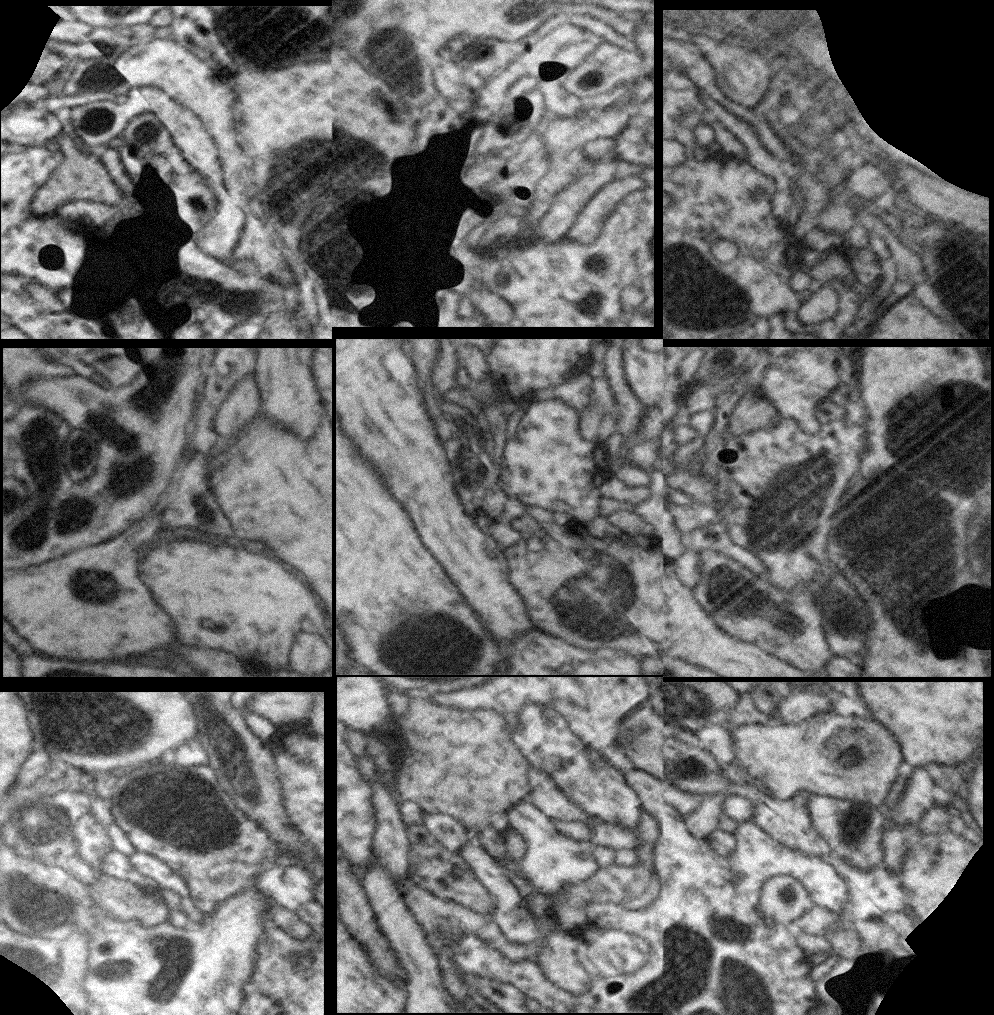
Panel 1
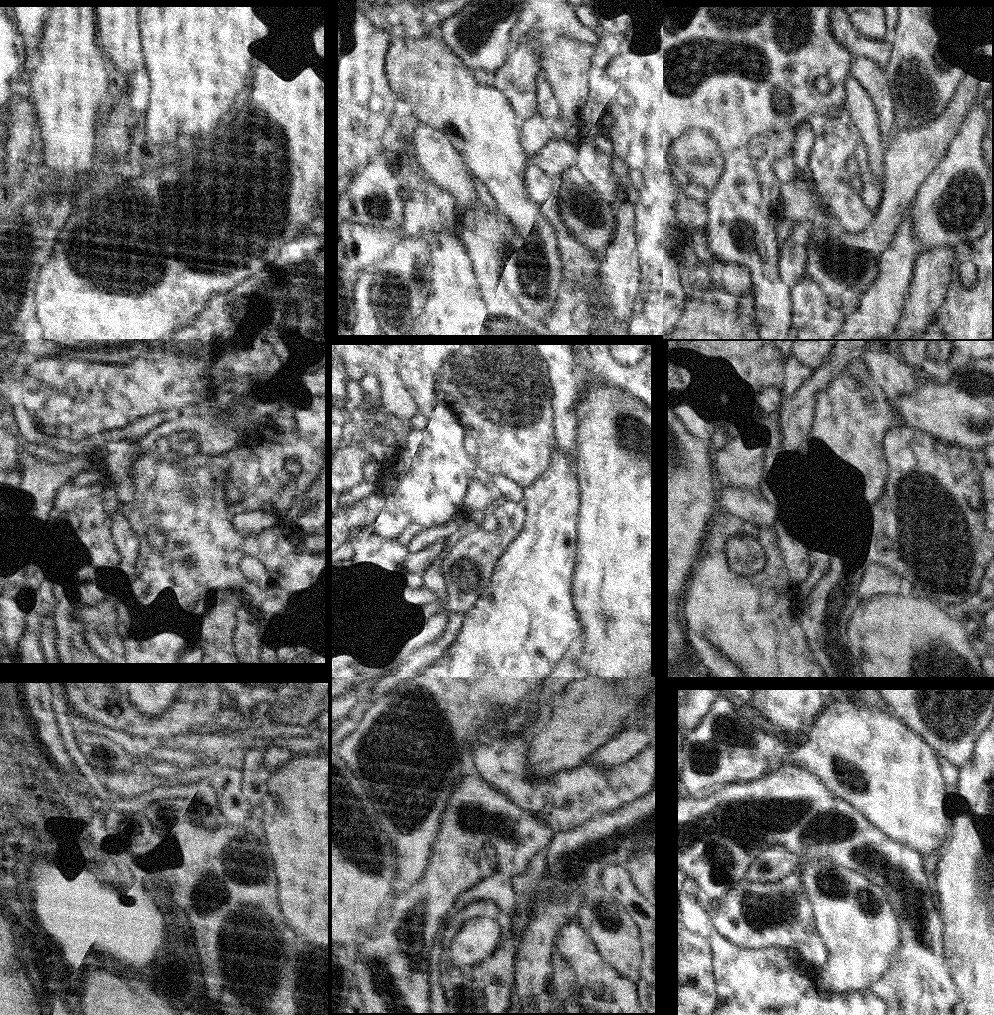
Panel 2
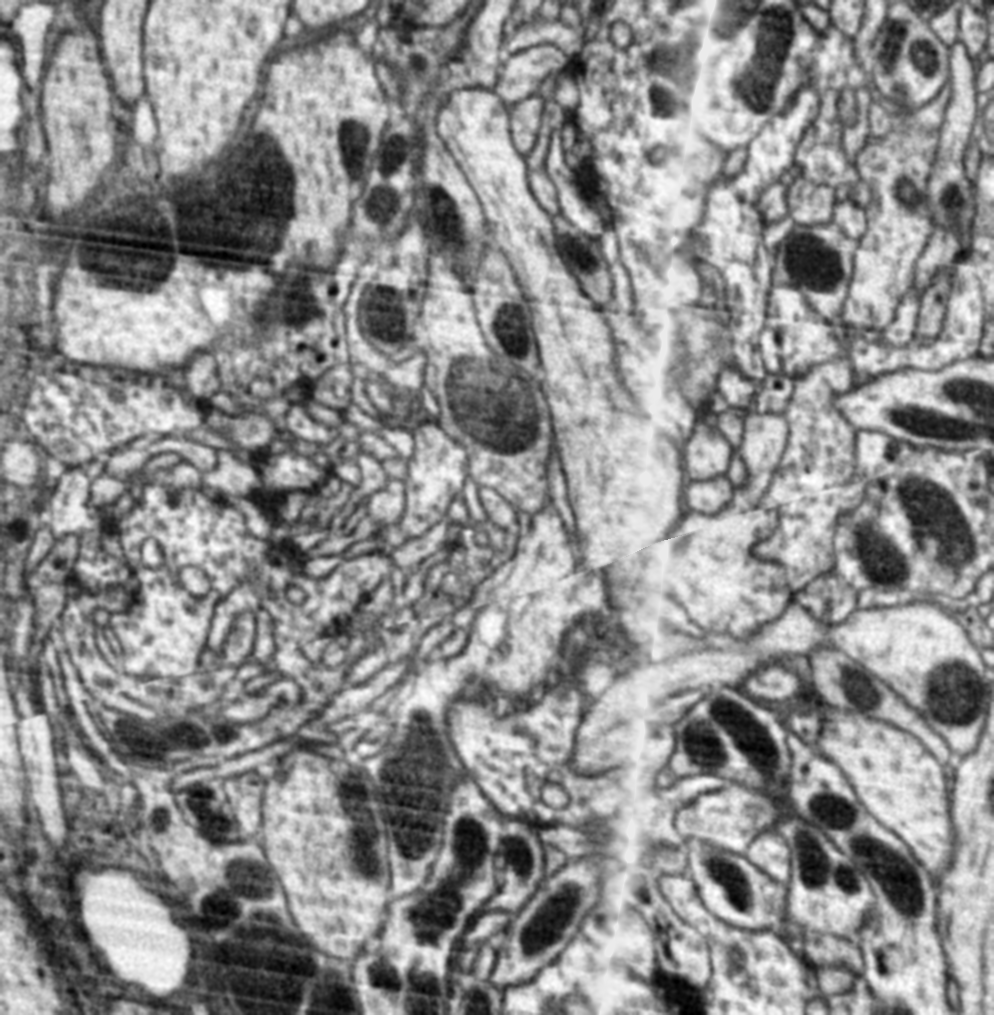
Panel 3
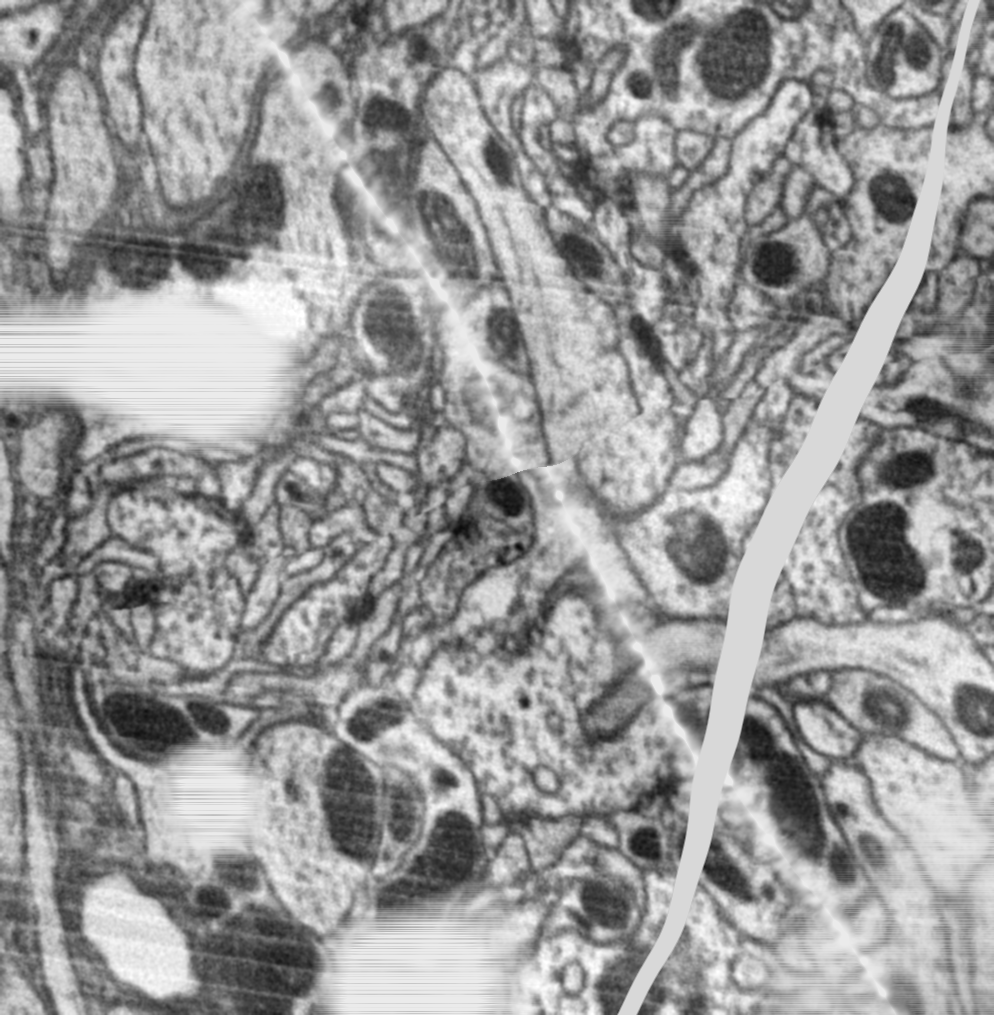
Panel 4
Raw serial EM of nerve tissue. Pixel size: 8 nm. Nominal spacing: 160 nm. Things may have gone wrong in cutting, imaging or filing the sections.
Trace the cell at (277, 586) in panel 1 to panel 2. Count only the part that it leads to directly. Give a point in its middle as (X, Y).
(754, 621)

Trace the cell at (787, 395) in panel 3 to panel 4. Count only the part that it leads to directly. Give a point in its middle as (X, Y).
(769, 411)

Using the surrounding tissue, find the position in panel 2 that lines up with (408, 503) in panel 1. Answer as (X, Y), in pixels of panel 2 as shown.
(554, 582)

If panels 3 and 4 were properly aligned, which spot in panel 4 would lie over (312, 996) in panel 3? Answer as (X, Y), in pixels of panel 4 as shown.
(301, 987)

